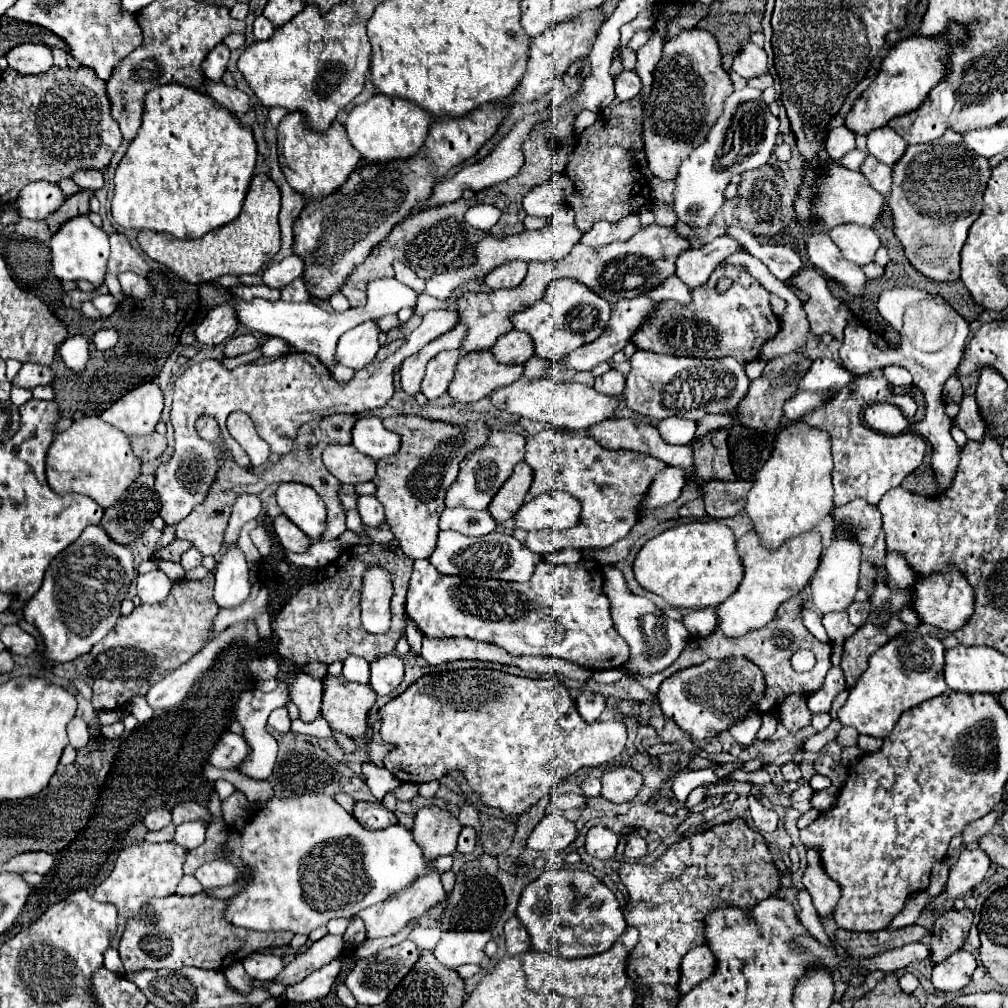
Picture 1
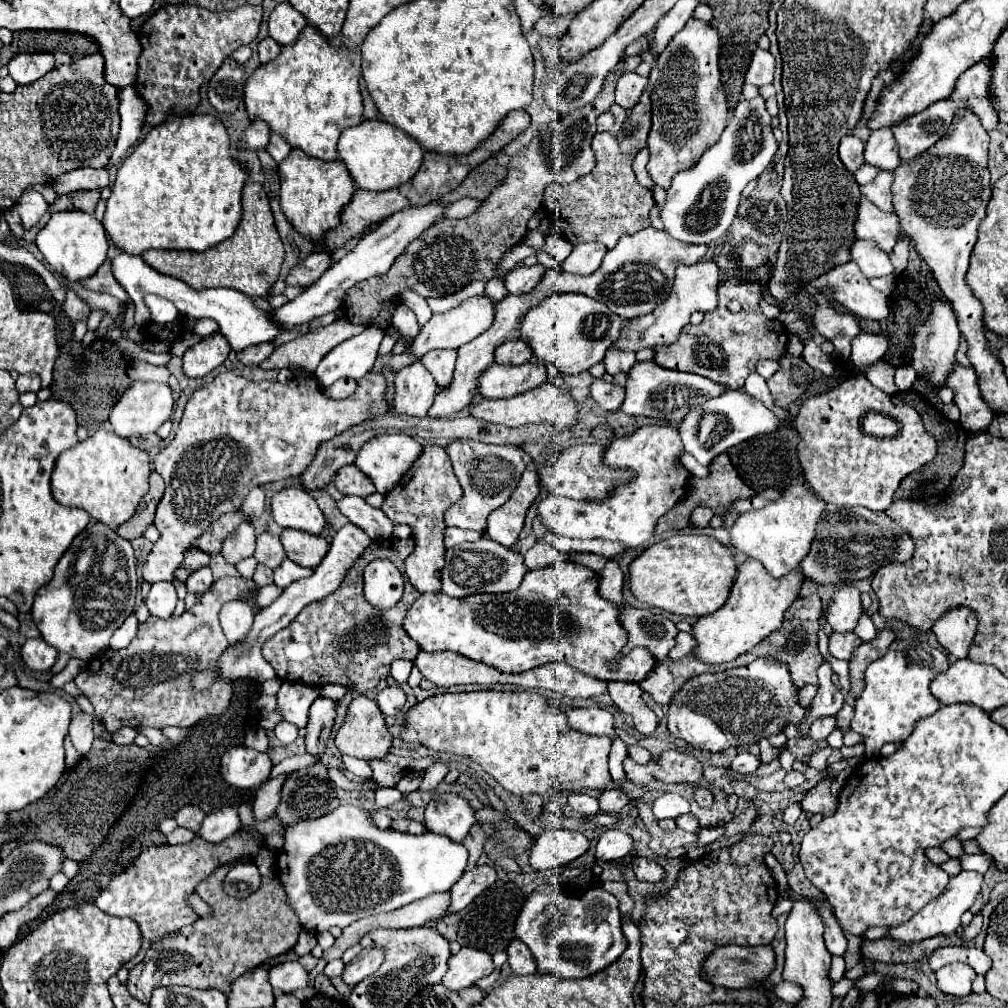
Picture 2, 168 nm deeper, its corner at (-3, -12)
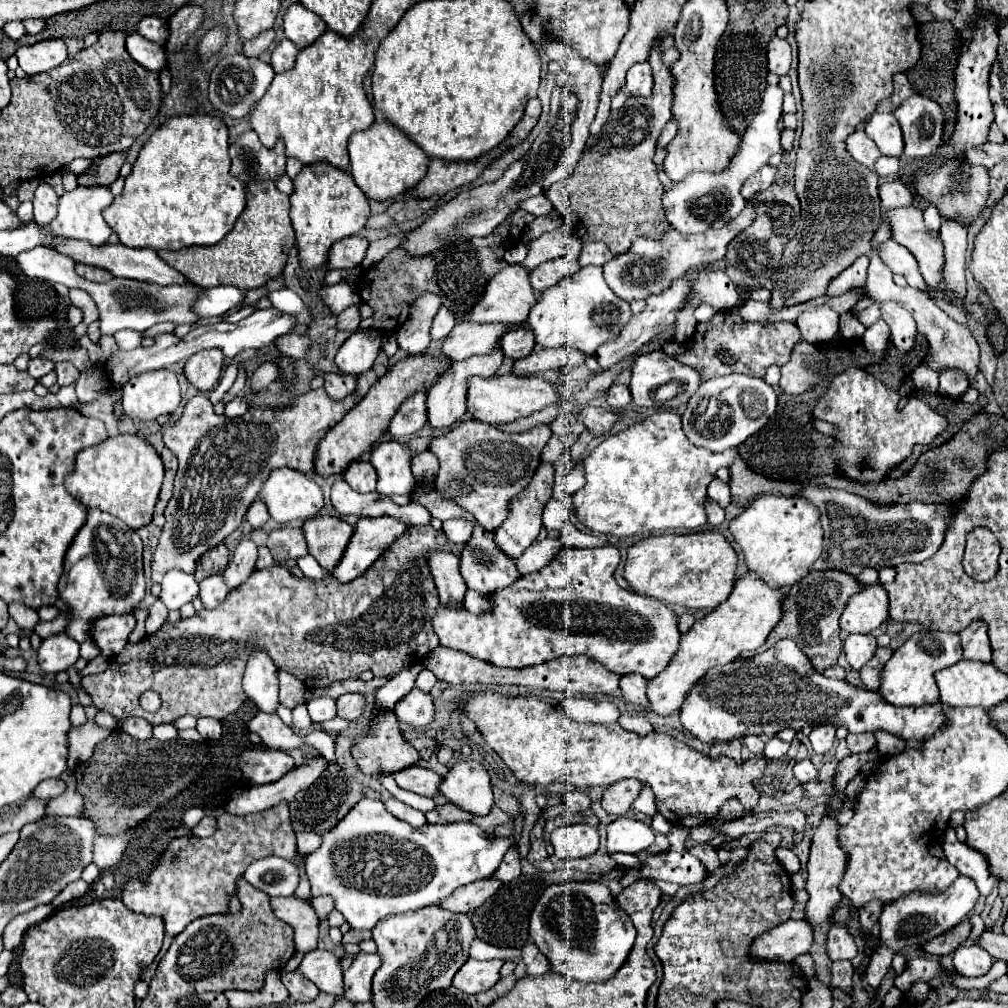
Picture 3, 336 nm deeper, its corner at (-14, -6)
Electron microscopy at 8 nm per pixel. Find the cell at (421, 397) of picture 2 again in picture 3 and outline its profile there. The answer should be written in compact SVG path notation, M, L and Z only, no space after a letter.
M420 390L418 394L412 394L410 398L406 398L406 402L402 402L388 430L394 436L394 440L398 440L404 436L412 436L424 424L426 424L426 390Z

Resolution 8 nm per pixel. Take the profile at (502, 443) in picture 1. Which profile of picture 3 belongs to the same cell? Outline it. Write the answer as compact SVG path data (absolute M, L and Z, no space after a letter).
M478 420L462 422L448 434L436 436L430 442L430 450L440 462L436 478L438 488L446 486L446 482L452 478L470 482L472 492L468 496L458 498L456 502L464 510L468 510L482 524L484 530L494 532L496 528L500 528L508 514L508 502L530 484L540 464L540 452L548 444L550 436L552 432L548 426L536 426L526 434L502 434L494 426Z

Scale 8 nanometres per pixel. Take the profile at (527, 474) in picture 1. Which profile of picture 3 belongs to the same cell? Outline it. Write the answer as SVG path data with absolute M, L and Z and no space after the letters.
M542 462L538 466L530 486L526 486L526 490L522 490L522 494L518 494L518 498L514 498L514 502L510 504L510 514L508 514L506 522L502 522L502 526L494 532L496 544L500 546L500 550L504 554L518 558L536 540L536 536L542 528L542 510L552 496L552 486L554 486L554 468L552 468L552 464Z

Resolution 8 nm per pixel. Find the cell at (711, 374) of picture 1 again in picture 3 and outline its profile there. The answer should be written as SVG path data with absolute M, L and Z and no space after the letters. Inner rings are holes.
M654 350L648 354L640 354L632 366L632 382L630 382L630 392L632 392L632 400L636 406L640 408L654 408L654 410L676 410L680 406L684 406L690 396L698 390L698 386L702 384L700 374L692 368L686 366L682 362L678 362L674 356L668 356L664 350ZM668 382L676 382L678 384L678 394L672 400L660 402L656 400L656 394L662 386L666 386Z

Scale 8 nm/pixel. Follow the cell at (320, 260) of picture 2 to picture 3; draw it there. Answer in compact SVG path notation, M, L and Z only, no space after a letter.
M350 236L332 244L328 252L328 270L352 270L362 264L366 256L368 240L362 236Z

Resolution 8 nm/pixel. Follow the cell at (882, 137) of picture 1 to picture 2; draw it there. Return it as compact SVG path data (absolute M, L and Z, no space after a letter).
M891 128L871 130L871 136L865 142L865 162L889 172L899 166L897 144L891 134Z

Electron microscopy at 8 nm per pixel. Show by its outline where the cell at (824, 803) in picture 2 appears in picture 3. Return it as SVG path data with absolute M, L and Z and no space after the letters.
M868 750L868 752L860 752L860 754L850 754L844 760L840 760L840 764L836 768L836 774L834 774L834 780L832 780L834 796L838 800L846 802L846 794L844 794L846 784L860 772L860 766L864 766L866 762L878 760L878 758L880 758L880 754L876 750Z

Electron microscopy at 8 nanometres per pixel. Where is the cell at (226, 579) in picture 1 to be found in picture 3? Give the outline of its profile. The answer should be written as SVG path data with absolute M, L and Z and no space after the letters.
M254 648L244 672L244 692L262 712L272 714L278 704L278 676L272 658L262 648Z

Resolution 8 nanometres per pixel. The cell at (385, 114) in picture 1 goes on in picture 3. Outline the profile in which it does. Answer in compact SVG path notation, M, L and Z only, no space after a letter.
M374 122L368 130L364 132L354 132L348 140L348 154L350 154L350 172L360 186L360 190L374 200L386 200L386 198L396 198L416 186L426 170L430 158L422 148L400 130L390 126L390 122Z

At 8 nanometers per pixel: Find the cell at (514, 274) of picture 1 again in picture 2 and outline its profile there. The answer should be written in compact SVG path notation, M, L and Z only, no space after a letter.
M543 264L515 268L515 270L511 270L507 274L505 286L507 286L509 294L525 294L525 292L531 292L539 284L543 274L545 274L545 266Z

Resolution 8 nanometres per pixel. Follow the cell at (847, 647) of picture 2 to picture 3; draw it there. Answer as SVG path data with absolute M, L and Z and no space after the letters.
M850 634L844 640L846 660L854 670L860 670L872 658L874 650L876 650L876 638L872 634Z

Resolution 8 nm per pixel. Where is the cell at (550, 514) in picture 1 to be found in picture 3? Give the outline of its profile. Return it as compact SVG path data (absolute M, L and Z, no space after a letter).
M658 412L648 416L646 420L608 436L586 460L586 480L588 484L578 490L574 500L576 518L590 530L606 536L634 536L634 534L650 534L650 532L666 532L676 528L696 530L706 524L706 486L712 482L714 474L722 466L730 466L738 450L726 450L714 454L706 448L694 446L684 430L682 420L678 414L672 412Z

